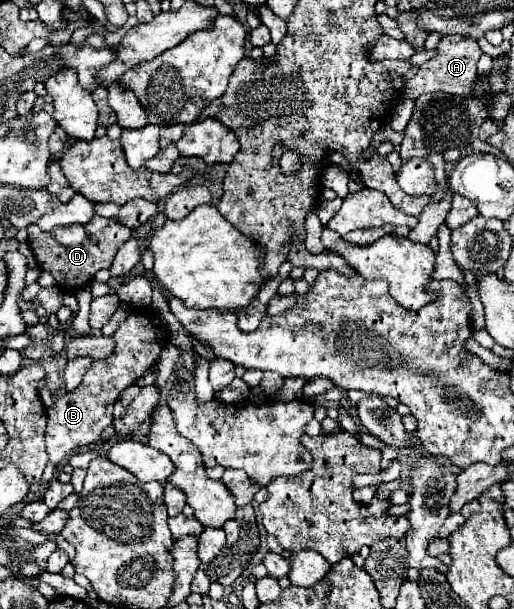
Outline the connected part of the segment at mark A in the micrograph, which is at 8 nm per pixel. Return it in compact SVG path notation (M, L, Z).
M443 36L437 44L437 54L427 60L423 66L419 66L419 72L407 80L407 84L401 90L401 98L419 98L423 92L447 92L447 94L457 94L463 98L471 98L473 94L473 84L477 80L477 60L479 60L479 44L477 40L465 38L465 36Z

